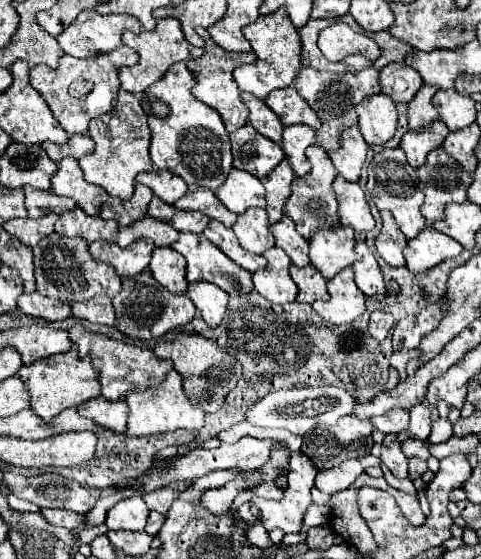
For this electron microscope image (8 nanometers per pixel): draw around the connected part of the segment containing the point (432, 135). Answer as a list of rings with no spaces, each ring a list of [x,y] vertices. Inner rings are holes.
[[[432,121],[430,125],[426,125],[422,129],[406,131],[402,141],[400,141],[400,147],[404,149],[404,153],[408,157],[408,163],[412,167],[420,167],[420,165],[426,163],[426,155],[432,149],[440,147],[448,133],[450,131],[446,129],[444,121]]]

